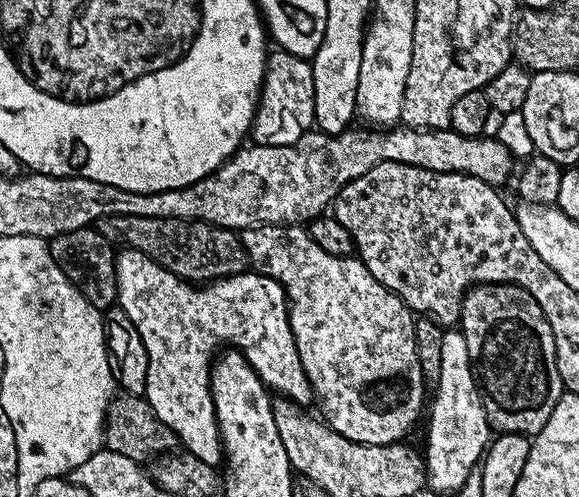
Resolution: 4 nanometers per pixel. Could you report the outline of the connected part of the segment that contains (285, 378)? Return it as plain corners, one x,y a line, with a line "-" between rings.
121,247
116,252
116,294
118,307
127,314
130,322
134,322
146,346
148,373
144,396
148,405
163,424
170,426
183,451
194,454
194,458
202,458
202,462
213,466
219,465
222,460
220,431
216,425
216,411
210,387
210,369
221,346
231,346
243,352
248,365
256,371
264,387
273,393
301,406
308,406
314,400
306,370
302,370
302,362
298,358
294,334
290,330
288,296
279,280
263,276
255,270
245,270
237,276
227,276
224,280
214,280
197,286
170,274
170,270
158,266
158,262
154,262
146,254
133,248

